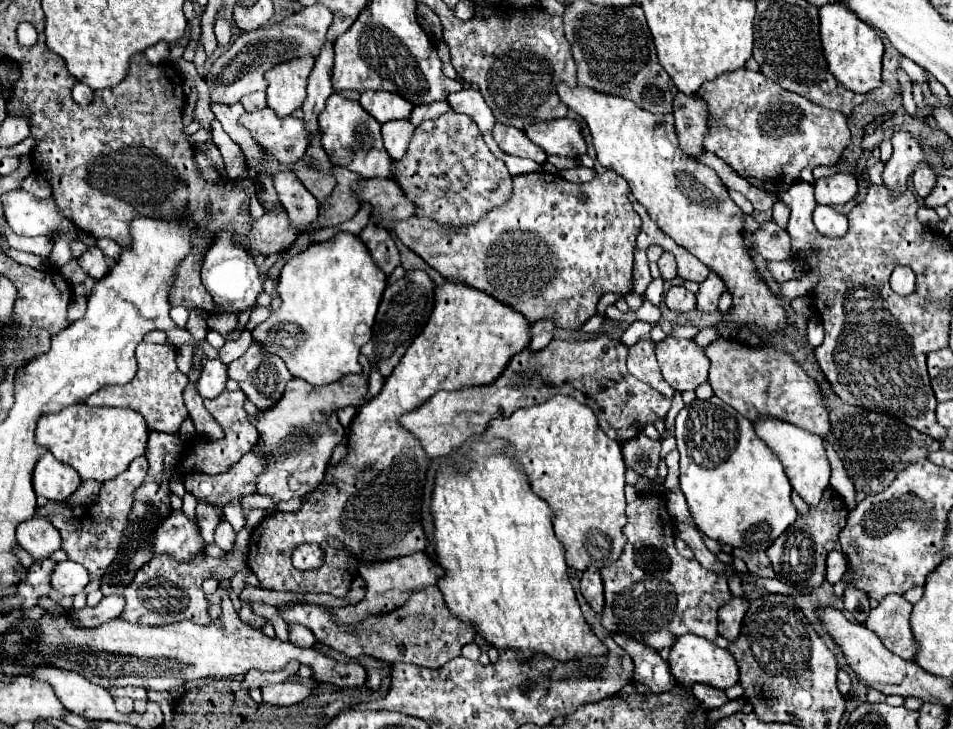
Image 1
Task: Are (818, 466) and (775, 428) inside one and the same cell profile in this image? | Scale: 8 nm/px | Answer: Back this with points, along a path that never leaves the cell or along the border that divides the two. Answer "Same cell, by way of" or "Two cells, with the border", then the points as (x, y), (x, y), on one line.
Same cell, by way of (804, 453)

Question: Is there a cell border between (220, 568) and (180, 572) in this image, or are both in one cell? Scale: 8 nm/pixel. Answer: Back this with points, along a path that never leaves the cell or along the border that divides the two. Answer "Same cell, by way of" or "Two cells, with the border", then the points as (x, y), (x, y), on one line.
Same cell, by way of (200, 570)

